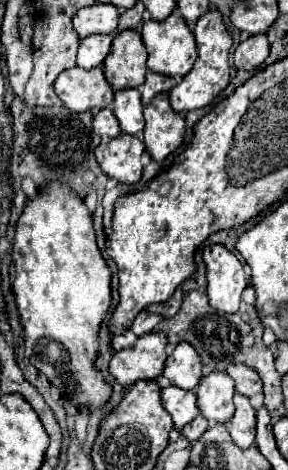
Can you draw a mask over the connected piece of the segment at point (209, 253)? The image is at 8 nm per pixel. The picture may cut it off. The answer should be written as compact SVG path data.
M222 245L204 247L202 259L206 265L208 303L216 311L236 313L240 307L240 293L248 285L242 263Z

